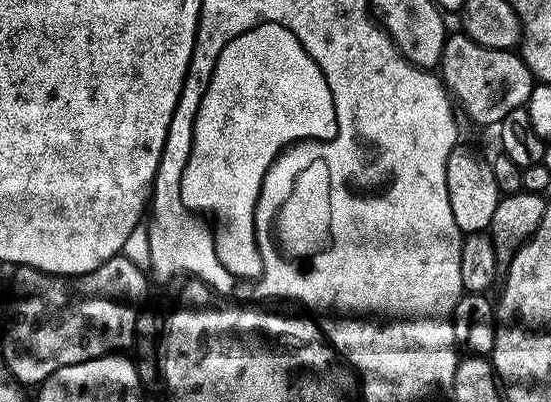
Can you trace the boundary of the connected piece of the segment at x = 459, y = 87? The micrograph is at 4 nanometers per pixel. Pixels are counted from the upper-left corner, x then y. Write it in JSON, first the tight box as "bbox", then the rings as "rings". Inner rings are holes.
{"bbox":[437,31,533,126],"rings":[[[462,31],[452,32],[448,36],[437,69],[458,108],[463,108],[468,119],[479,125],[498,126],[499,121],[509,115],[509,111],[526,106],[533,88],[531,68],[523,62],[518,52],[485,47],[469,39]]]}

